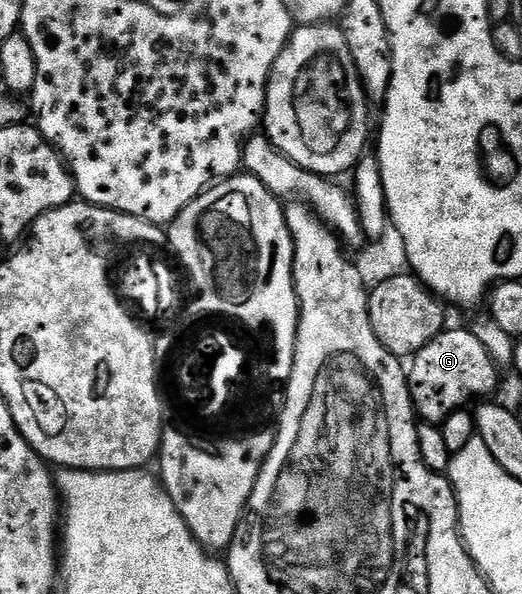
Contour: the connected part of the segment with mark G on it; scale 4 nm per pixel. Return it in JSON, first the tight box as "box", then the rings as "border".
{"box":[408,327,498,425],"border":[[[447,327],[424,350],[415,354],[412,372],[408,376],[410,397],[415,413],[427,424],[441,425],[443,420],[459,411],[473,396],[486,398],[498,384],[498,368],[486,349],[486,344],[466,328]]]}

